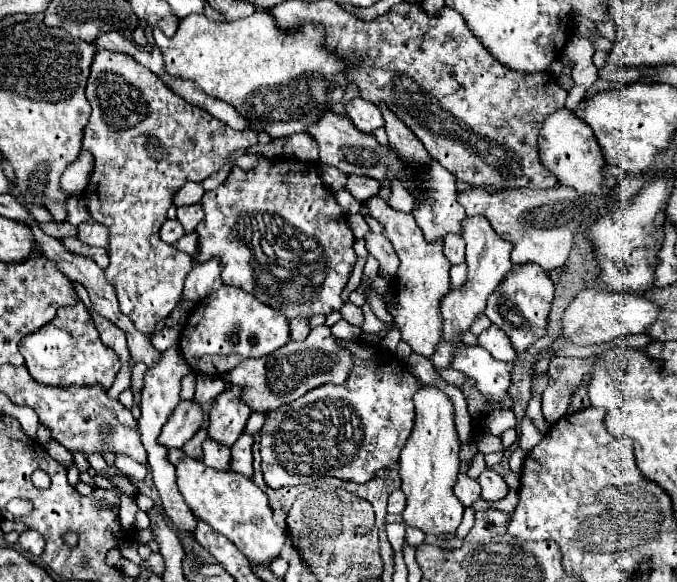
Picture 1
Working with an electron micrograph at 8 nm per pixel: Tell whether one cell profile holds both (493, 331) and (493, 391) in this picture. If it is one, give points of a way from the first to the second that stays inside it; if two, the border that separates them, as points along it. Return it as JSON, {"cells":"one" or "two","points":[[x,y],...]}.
{"cells":"two","points":[[478,345],[485,348],[498,360],[513,362]]}

